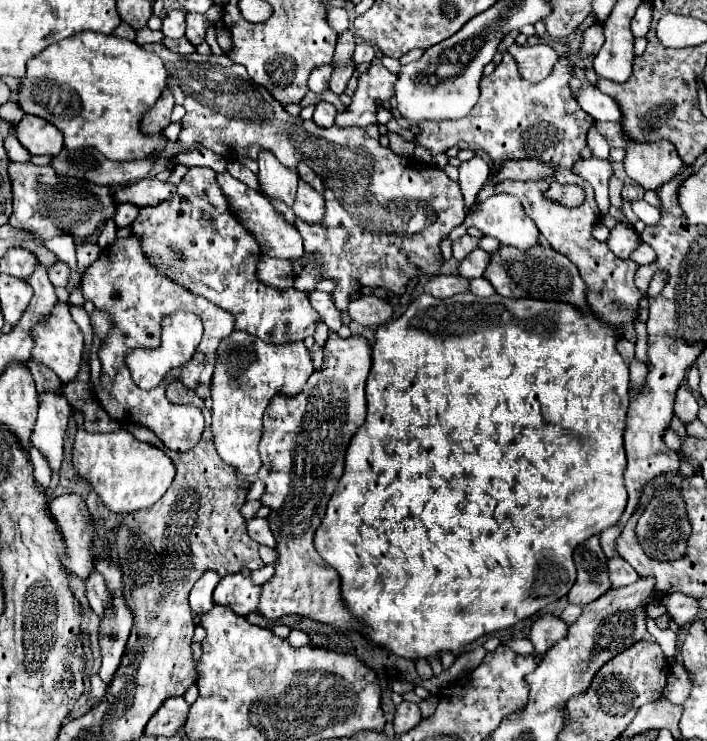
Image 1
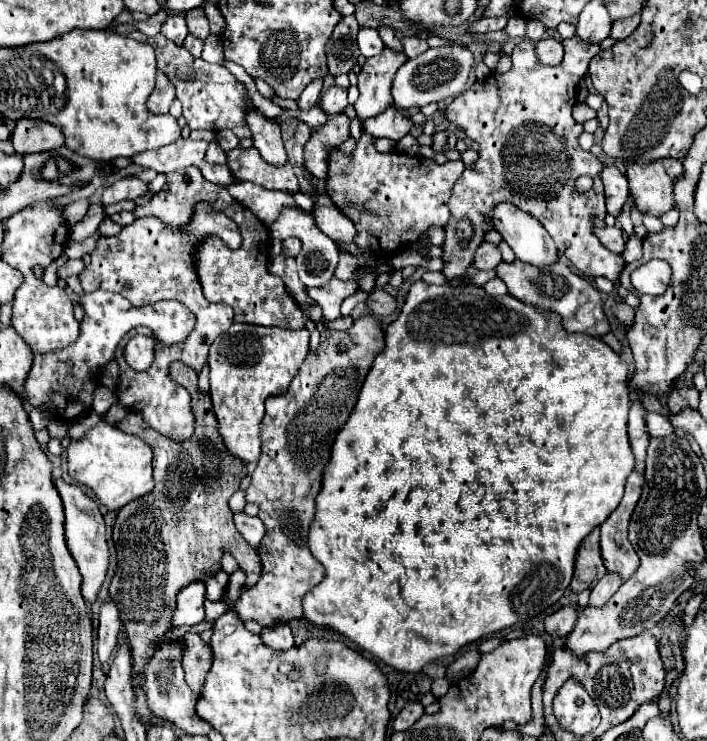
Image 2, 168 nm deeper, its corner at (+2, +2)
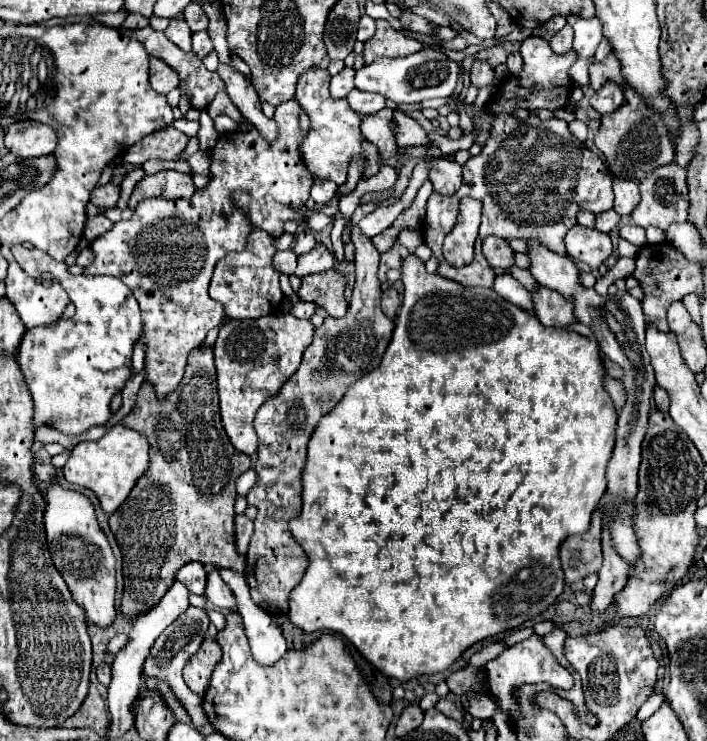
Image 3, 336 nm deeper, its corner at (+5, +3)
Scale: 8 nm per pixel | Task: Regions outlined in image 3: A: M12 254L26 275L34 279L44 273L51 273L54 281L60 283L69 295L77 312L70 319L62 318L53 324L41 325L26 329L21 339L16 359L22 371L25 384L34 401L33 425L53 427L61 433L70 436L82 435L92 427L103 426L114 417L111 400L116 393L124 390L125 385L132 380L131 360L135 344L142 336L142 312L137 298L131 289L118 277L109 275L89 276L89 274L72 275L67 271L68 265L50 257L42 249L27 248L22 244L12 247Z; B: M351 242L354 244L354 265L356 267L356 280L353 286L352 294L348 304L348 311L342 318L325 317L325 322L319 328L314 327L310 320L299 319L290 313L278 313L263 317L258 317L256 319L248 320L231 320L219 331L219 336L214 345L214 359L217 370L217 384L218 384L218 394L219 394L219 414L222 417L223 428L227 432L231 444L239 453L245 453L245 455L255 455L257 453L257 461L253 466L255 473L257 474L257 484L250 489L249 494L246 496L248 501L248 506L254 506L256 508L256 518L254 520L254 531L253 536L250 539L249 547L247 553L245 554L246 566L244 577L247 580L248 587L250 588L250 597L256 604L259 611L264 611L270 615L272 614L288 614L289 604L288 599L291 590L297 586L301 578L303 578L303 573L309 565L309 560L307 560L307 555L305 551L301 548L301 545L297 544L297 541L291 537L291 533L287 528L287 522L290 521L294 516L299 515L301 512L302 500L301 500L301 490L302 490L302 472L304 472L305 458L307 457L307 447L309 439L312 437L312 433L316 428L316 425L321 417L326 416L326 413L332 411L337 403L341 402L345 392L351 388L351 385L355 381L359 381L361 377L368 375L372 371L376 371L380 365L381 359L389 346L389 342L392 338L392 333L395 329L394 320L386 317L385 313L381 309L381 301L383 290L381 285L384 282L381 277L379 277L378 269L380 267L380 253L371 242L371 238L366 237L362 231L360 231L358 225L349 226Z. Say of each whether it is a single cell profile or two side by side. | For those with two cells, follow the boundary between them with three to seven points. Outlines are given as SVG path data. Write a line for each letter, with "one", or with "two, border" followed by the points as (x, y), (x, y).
A: one
B: two, border (316, 328), (302, 352), (295, 372), (254, 413), (252, 425), (257, 435), (256, 452)

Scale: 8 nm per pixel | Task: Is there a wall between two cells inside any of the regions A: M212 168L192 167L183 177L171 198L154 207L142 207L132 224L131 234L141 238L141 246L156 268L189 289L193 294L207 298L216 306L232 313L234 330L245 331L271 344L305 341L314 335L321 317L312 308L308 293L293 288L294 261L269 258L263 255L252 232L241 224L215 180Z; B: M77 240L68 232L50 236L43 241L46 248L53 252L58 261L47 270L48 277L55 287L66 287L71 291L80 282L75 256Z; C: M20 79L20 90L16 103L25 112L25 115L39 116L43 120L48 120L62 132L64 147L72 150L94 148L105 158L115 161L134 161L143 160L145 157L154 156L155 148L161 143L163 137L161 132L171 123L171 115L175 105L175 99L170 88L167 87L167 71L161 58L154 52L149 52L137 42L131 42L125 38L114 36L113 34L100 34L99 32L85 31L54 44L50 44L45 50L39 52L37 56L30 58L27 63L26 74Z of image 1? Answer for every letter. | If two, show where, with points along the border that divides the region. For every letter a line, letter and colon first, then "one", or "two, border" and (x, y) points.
A: two, border (263, 255), (256, 264), (255, 274), (268, 285), (279, 289), (292, 288)
B: two, border (58, 261), (63, 260), (70, 267), (70, 277), (65, 286)
C: two, border (166, 87), (143, 114), (140, 121), (140, 128), (144, 133), (160, 134)

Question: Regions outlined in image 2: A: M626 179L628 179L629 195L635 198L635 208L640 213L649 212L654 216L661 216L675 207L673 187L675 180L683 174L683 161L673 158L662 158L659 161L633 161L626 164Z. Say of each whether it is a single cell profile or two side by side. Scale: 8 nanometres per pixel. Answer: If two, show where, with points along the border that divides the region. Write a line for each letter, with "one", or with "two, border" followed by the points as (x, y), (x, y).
A: one

